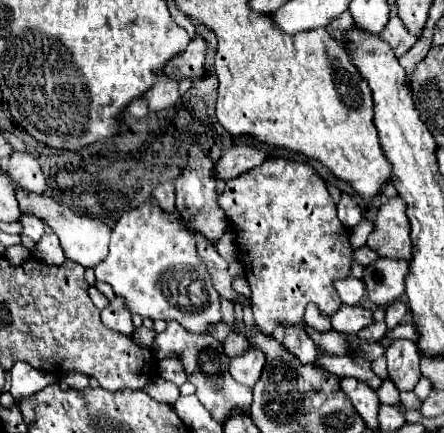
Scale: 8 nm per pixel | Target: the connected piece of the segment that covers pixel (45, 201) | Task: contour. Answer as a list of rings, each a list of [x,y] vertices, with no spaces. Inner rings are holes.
[[[16,187],[16,196],[22,212],[32,213],[52,227],[52,231],[58,235],[58,239],[62,243],[66,259],[70,259],[70,261],[74,261],[82,267],[94,267],[106,257],[108,243],[110,243],[110,227],[104,221],[92,219],[92,217],[86,217],[86,215],[76,215],[74,211],[66,209],[66,205],[56,203],[49,193],[28,194],[24,189]]]

